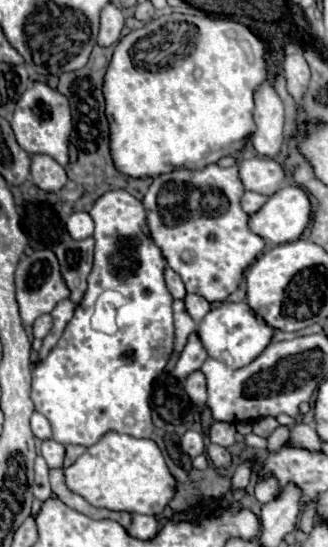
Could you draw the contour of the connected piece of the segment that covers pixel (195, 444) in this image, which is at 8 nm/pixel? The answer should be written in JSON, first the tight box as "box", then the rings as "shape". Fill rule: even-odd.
{"box":[181,432,205,456],"shape":[[[185,432],[181,436],[181,448],[191,456],[199,456],[205,452],[205,444],[203,444],[203,436],[199,432]]]}

